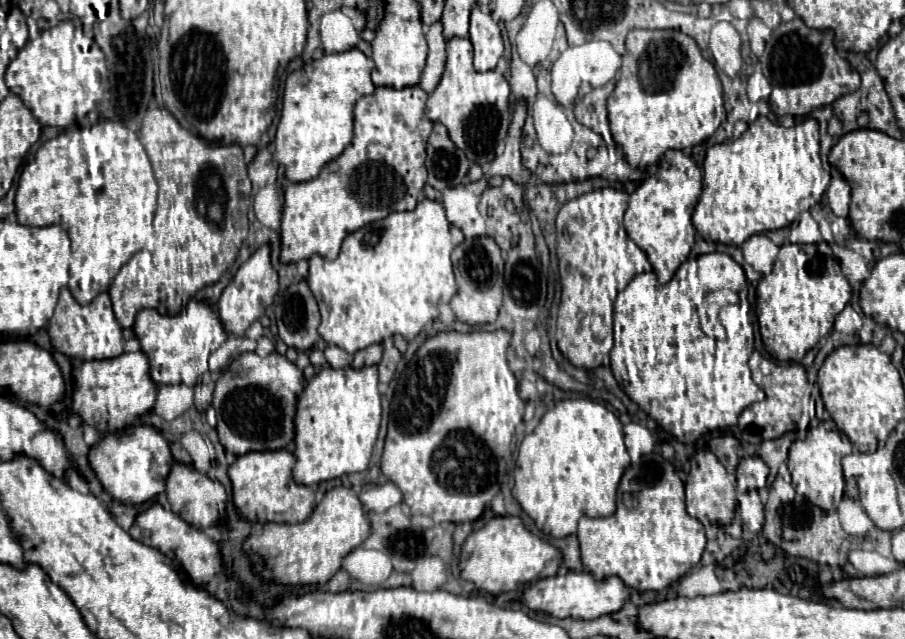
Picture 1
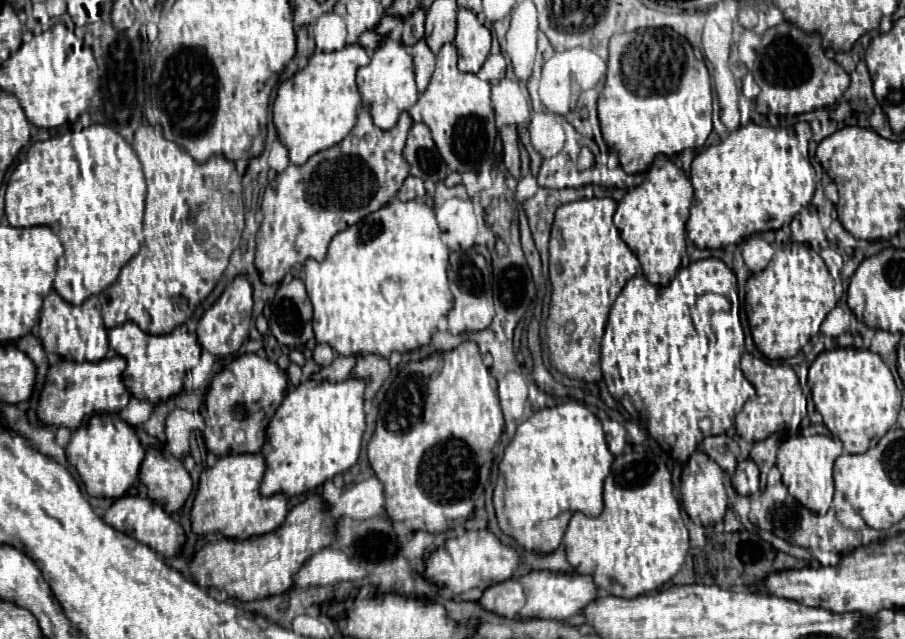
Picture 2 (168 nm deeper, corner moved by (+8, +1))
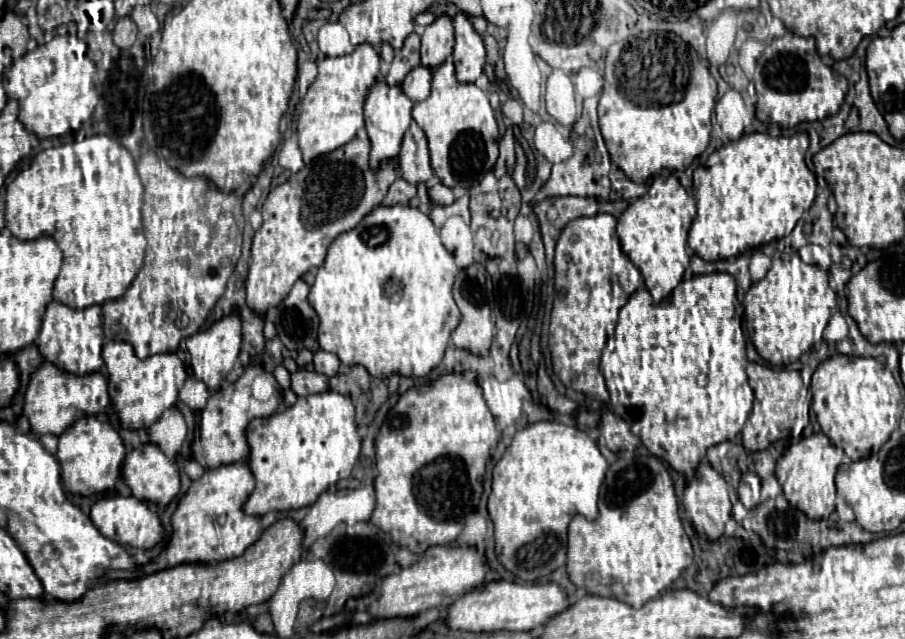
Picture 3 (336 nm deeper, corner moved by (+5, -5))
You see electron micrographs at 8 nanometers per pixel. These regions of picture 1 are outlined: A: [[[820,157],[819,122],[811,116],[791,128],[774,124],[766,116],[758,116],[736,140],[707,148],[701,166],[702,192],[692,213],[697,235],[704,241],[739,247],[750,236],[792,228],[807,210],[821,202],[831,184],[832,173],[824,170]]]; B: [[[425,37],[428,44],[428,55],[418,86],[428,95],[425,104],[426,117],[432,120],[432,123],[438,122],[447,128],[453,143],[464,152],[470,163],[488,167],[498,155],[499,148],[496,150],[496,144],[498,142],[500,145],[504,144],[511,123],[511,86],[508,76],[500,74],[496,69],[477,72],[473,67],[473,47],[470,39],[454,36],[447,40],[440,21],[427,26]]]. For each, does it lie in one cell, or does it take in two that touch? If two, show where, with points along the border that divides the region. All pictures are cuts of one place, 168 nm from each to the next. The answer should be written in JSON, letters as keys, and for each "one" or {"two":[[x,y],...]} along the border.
{"A":"one","B":{"two":[[447,40],[444,48],[446,54],[444,69],[439,82],[429,95]]}}

